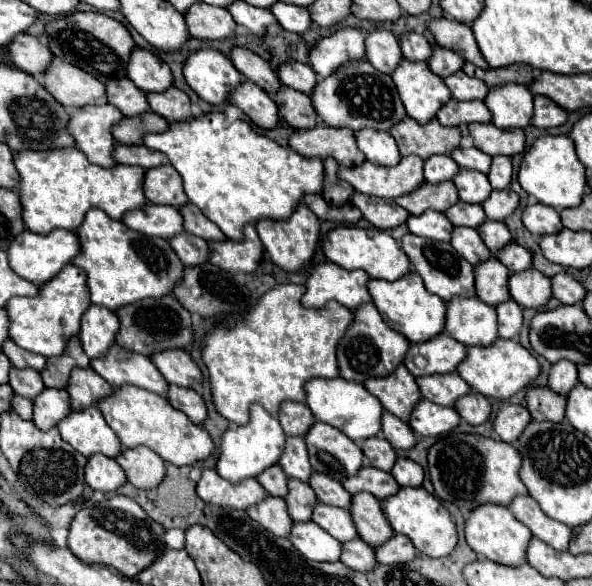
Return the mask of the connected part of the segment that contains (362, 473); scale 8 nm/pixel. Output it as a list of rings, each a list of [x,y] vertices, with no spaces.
[[[363,465],[355,475],[351,477],[345,477],[341,481],[341,485],[353,495],[353,493],[361,493],[361,491],[367,491],[371,495],[375,495],[379,501],[397,493],[399,485],[397,481],[391,477],[391,473],[387,471],[381,471],[381,469],[375,469],[371,465]]]

